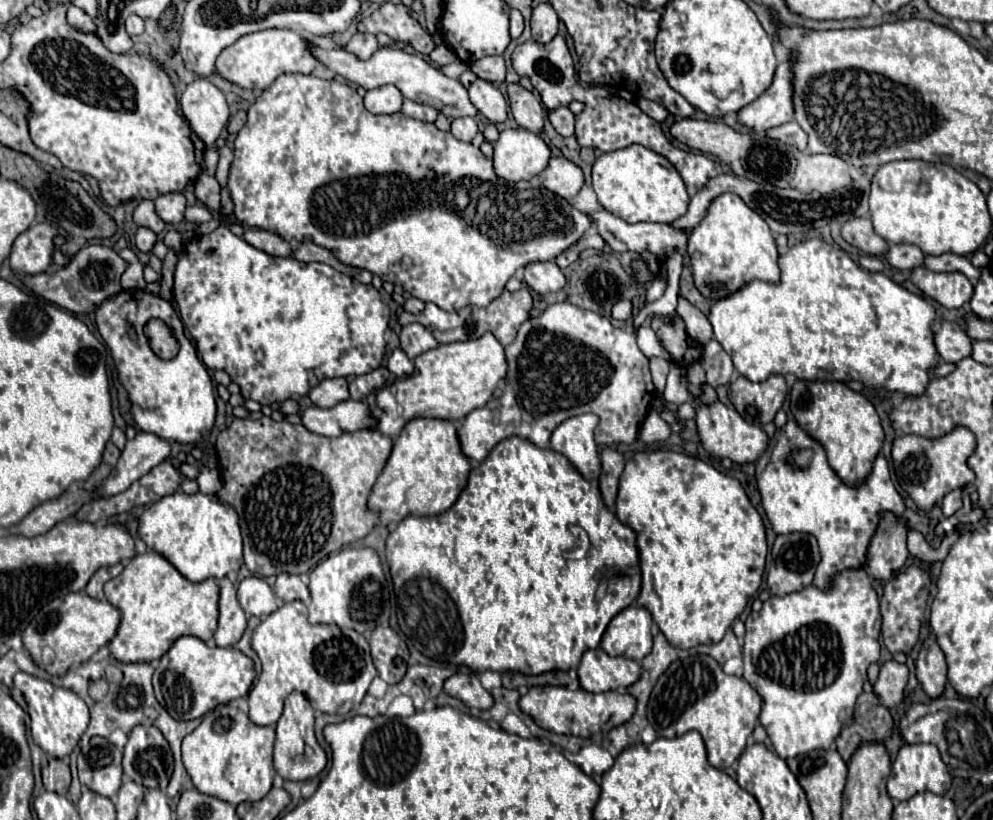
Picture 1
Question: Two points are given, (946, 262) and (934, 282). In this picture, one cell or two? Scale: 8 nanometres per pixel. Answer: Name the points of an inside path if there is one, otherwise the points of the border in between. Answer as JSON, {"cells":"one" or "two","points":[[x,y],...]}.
{"cells":"two","points":[[924,266],[927,269],[930,269],[934,272],[960,271],[963,275],[966,275],[974,283]]}

